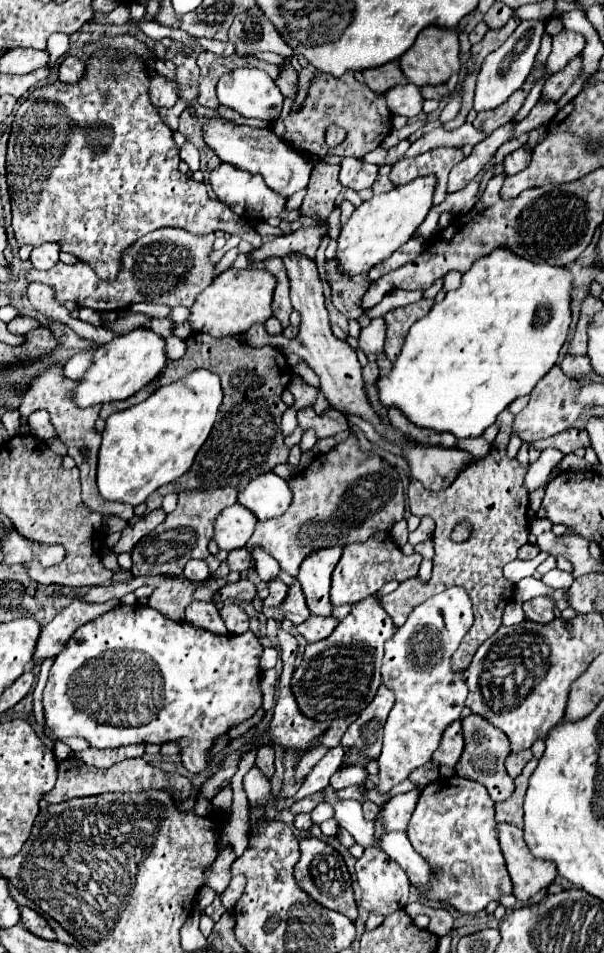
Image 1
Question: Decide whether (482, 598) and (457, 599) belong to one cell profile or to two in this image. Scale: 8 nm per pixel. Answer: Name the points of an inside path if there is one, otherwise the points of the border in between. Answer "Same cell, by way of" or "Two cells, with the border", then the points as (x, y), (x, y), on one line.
Two cells, with the border (418, 605), (424, 603), (432, 596), (446, 591), (448, 588), (459, 586), (465, 589), (472, 601), (474, 623), (463, 639)

